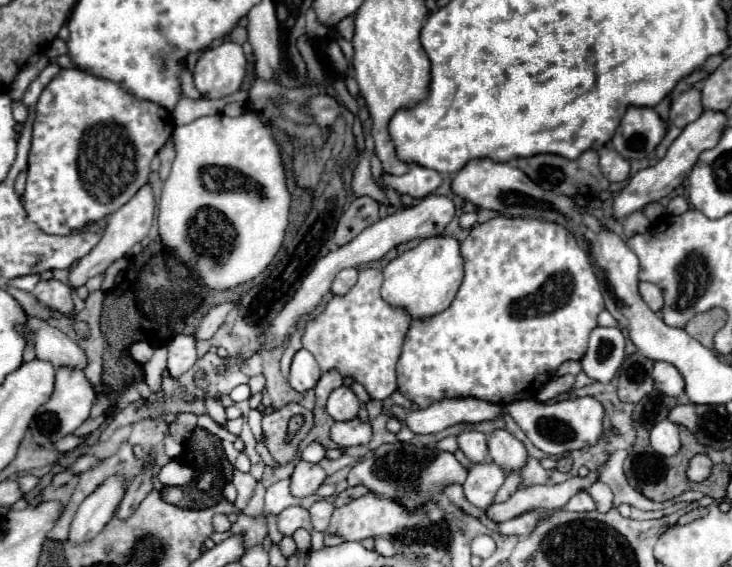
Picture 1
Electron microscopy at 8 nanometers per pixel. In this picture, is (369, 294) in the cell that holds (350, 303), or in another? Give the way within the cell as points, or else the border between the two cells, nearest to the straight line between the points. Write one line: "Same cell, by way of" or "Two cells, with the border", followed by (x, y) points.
Same cell, by way of (361, 300)

